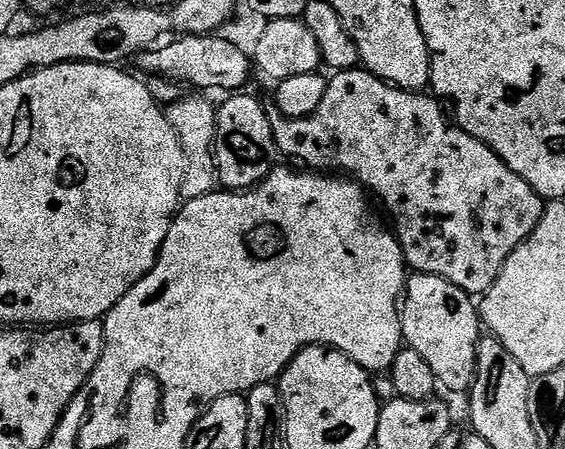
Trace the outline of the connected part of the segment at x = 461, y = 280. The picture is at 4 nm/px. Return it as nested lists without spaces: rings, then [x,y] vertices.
[[[353,69],[335,72],[328,79],[328,88],[322,97],[322,105],[318,105],[318,109],[314,113],[301,119],[286,119],[280,111],[272,109],[269,110],[268,116],[276,138],[276,150],[281,156],[289,155],[290,158],[300,162],[297,164],[316,173],[347,173],[361,187],[367,189],[373,196],[376,194],[384,202],[384,207],[388,210],[389,217],[392,218],[391,226],[394,228],[394,234],[400,248],[404,250],[405,264],[413,272],[422,275],[437,275],[450,281],[450,285],[458,285],[458,289],[462,289],[470,296],[483,297],[494,285],[494,281],[498,277],[502,265],[506,265],[510,253],[514,253],[514,249],[518,249],[518,245],[522,245],[522,241],[526,241],[526,237],[530,237],[530,233],[536,228],[542,217],[546,203],[541,199],[539,193],[530,189],[530,185],[526,185],[526,181],[522,181],[522,177],[518,177],[518,173],[514,173],[514,169],[510,169],[510,165],[506,165],[506,161],[502,161],[502,157],[495,155],[485,143],[478,141],[470,133],[466,133],[462,128],[456,126],[455,122],[450,121],[446,111],[446,116],[444,116],[444,111],[440,106],[442,106],[441,100],[431,94],[404,91],[401,87],[393,87],[385,79],[371,75],[368,71]]]

